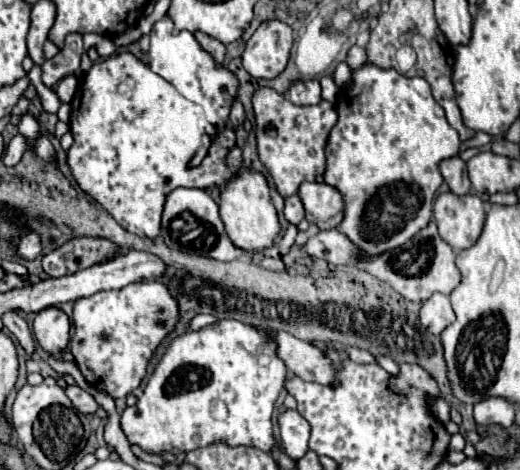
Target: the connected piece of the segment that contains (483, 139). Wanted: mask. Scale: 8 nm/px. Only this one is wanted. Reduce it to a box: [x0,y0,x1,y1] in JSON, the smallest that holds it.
[460,132,491,151]

